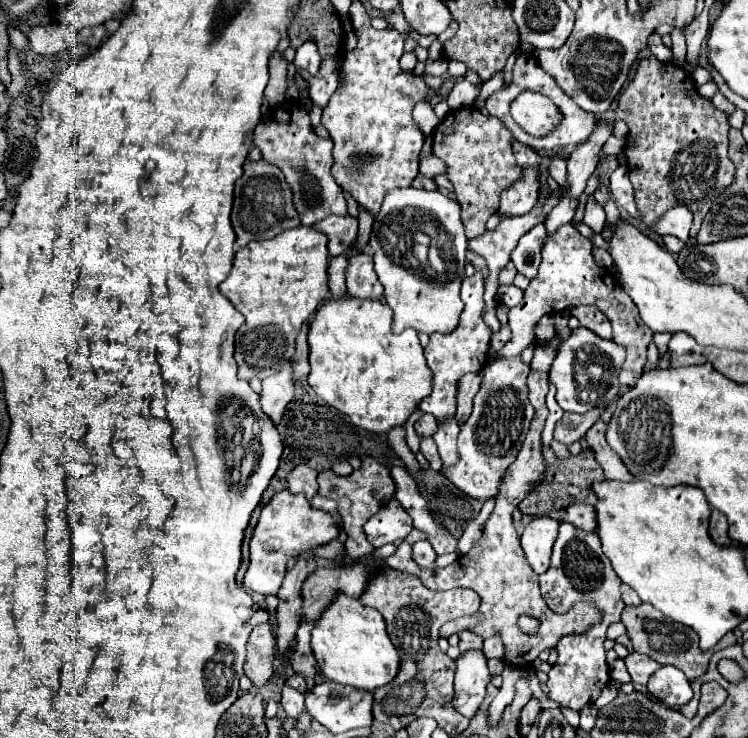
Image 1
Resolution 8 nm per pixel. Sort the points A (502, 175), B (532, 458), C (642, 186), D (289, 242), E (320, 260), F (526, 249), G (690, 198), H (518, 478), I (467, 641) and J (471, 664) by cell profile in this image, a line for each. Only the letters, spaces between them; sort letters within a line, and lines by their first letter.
A
B H
C G
D E
F
I
J

